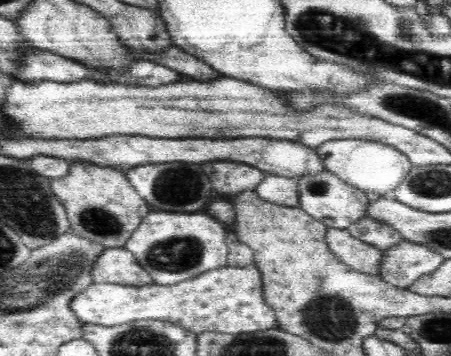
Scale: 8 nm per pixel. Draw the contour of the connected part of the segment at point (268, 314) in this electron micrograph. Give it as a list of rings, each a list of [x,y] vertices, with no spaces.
[[[253,264],[220,267],[171,286],[154,283],[142,286],[93,283],[72,299],[71,307],[73,314],[82,323],[98,323],[104,327],[138,319],[158,319],[179,325],[195,334],[218,331],[238,335],[278,328],[274,311],[264,302],[263,277]]]

